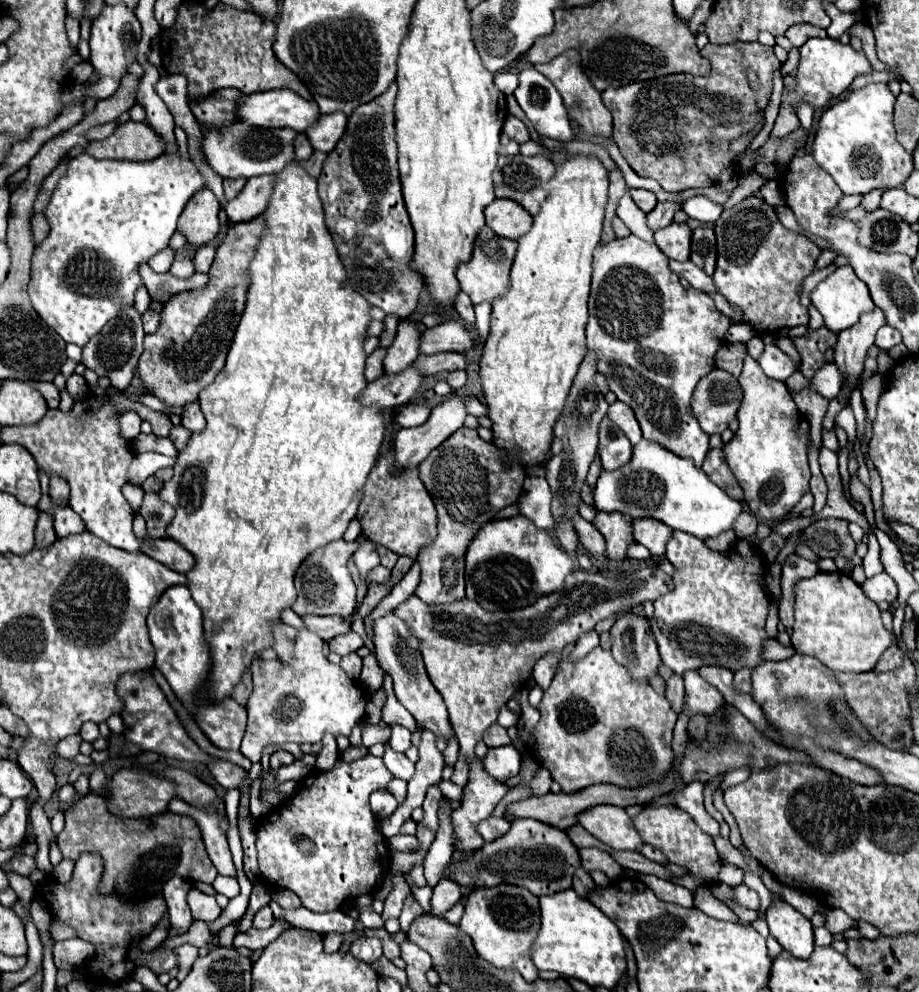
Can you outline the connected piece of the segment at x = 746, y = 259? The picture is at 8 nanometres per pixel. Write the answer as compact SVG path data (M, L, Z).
M759 196L745 198L739 204L727 208L721 214L719 222L715 224L715 236L717 236L717 268L713 274L715 286L729 300L731 306L739 306L743 310L745 322L753 324L759 330L759 334L777 332L779 328L793 328L809 322L807 310L799 304L797 286L815 268L815 260L821 254L821 248L817 244L813 244L809 238L803 238L801 234L795 238L795 232L787 230L779 222L775 210L767 206Z

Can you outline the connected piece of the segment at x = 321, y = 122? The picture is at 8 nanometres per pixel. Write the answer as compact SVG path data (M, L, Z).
M333 112L321 116L305 134L315 150L331 152L335 144L341 140L343 130L347 130L347 116L343 112Z

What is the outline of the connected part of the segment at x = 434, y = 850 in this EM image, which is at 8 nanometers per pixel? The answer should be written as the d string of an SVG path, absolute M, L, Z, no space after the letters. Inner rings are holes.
M447 802L445 806L439 808L437 838L425 856L425 878L431 888L439 882L445 866L449 864L449 860L455 852L455 832L453 832L453 824L451 824L451 814L453 814L451 802Z

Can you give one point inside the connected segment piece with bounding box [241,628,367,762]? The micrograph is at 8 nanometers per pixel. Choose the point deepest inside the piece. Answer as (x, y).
(299, 701)

